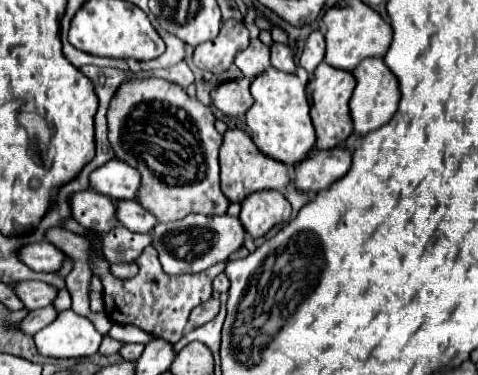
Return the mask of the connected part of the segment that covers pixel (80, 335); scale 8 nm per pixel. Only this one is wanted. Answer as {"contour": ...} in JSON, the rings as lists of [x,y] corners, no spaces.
{"contour":[[[63,310],[57,320],[35,334],[37,350],[49,358],[83,358],[99,350],[101,334],[89,318]]]}

